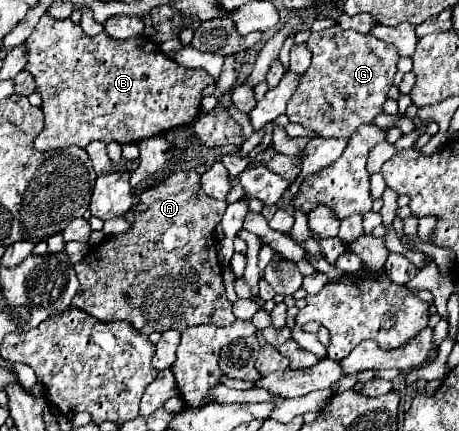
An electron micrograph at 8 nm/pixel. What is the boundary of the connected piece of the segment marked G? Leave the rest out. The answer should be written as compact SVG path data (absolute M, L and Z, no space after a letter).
M332 25L324 31L312 33L306 41L308 51L312 53L312 63L308 71L302 75L294 95L288 101L286 115L290 123L300 123L302 127L314 131L326 139L350 139L360 125L372 123L384 109L388 99L388 89L392 87L392 79L396 75L396 63L400 59L398 49L390 43L382 43L374 39L374 35L362 35L358 31L344 31L340 25Z

